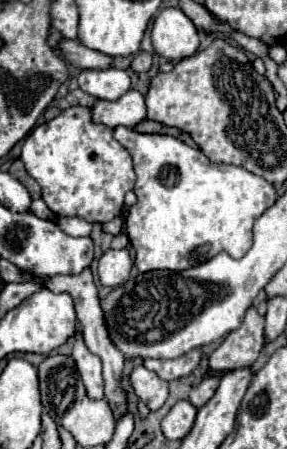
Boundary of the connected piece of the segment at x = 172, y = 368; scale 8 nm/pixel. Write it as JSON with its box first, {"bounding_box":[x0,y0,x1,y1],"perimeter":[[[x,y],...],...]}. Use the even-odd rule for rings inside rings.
{"bounding_box":[142,349,202,381],"perimeter":[[[192,349],[186,355],[178,357],[178,359],[170,359],[170,361],[162,361],[162,359],[144,359],[142,365],[150,371],[154,371],[160,379],[164,381],[174,381],[180,379],[184,375],[190,375],[198,363],[202,359],[202,351],[200,349]]]}

